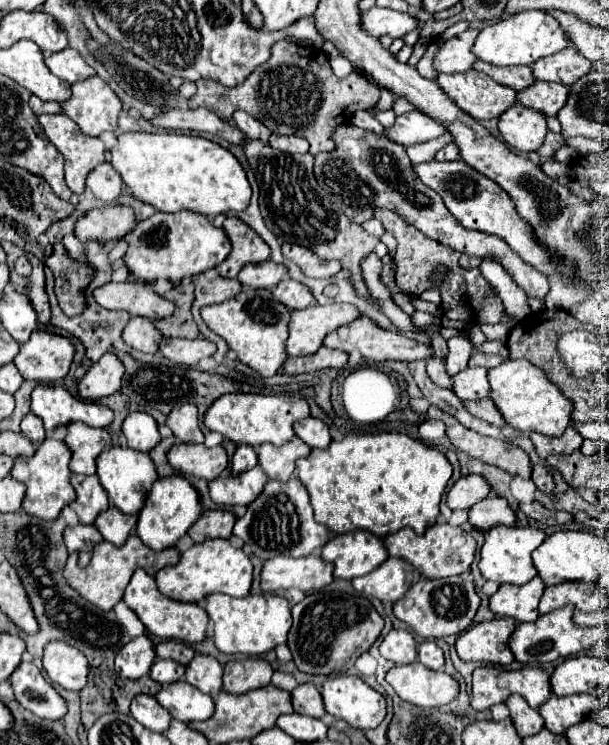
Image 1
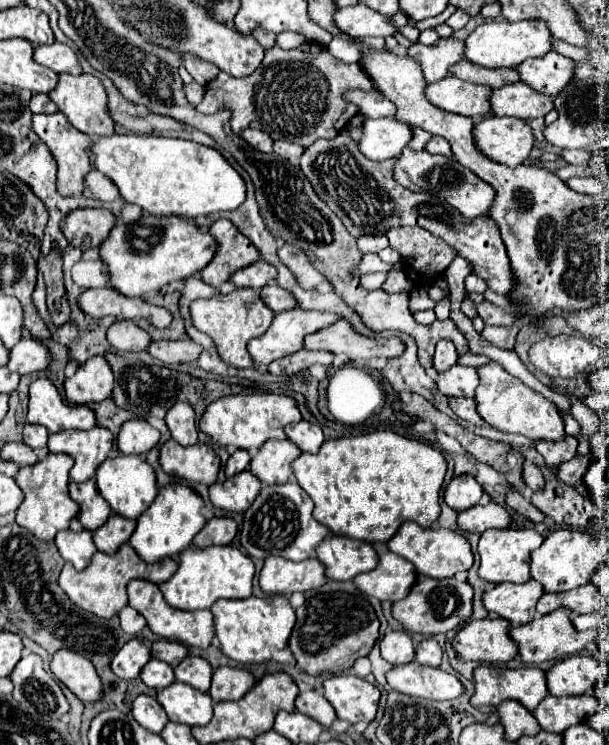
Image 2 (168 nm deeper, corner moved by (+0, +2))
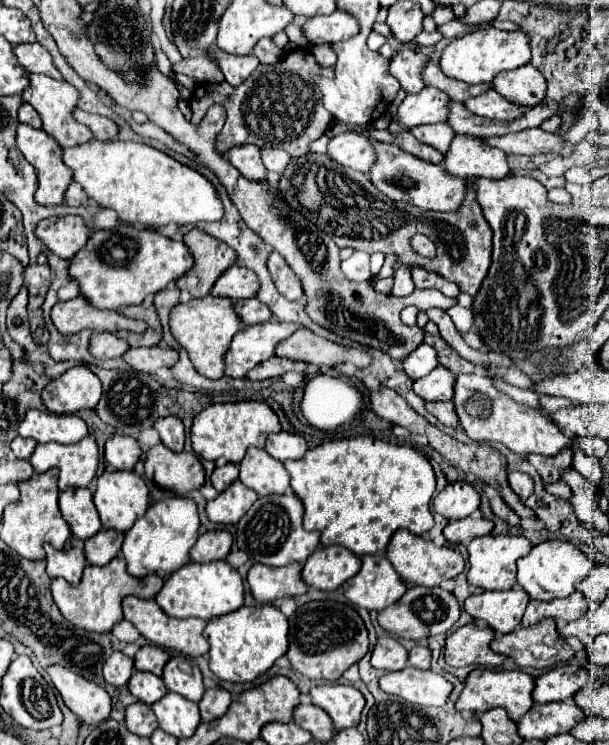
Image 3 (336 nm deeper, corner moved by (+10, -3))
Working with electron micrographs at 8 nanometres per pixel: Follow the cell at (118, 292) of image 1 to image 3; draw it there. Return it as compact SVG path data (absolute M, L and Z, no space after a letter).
M81 296L67 302L57 302L51 308L51 320L61 334L77 334L85 328L95 332L117 332L117 330L143 332L145 330L145 324L141 324L139 320L129 320L119 312L101 312L91 304L85 304Z

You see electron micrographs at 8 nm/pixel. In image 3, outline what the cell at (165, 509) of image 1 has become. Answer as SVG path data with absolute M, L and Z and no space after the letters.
M171 496L153 502L145 512L145 516L141 516L133 524L133 528L125 532L121 552L127 562L127 572L135 578L145 578L149 574L155 574L165 580L191 560L189 550L193 548L197 538L199 538L199 514L191 498Z

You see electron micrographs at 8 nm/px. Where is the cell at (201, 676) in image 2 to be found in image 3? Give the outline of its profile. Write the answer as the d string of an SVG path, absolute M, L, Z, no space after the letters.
M175 656L165 664L163 682L169 692L181 694L183 698L193 702L199 702L205 692L199 666L187 656Z

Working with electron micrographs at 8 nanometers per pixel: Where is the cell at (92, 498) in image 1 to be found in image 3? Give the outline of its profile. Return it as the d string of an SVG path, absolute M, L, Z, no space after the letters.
M69 488L69 492L59 496L59 508L71 528L73 538L87 540L101 530L101 520L93 504L93 492L89 488Z

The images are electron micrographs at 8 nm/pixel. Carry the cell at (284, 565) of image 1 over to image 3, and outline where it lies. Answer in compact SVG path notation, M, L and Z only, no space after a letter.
M297 562L289 566L281 566L281 568L253 564L247 574L247 582L249 582L253 598L259 604L273 602L277 598L283 598L285 594L299 596L307 592L305 584L301 584L301 564Z

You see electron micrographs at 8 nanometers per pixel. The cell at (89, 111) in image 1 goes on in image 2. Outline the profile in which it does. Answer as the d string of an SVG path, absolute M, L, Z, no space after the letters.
M81 73L81 75L59 75L59 83L55 87L55 91L49 93L49 97L53 99L53 103L59 107L61 113L67 115L69 123L79 129L81 133L87 135L111 135L113 133L113 119L109 115L109 107L107 107L107 91L103 87L103 83L89 73Z

